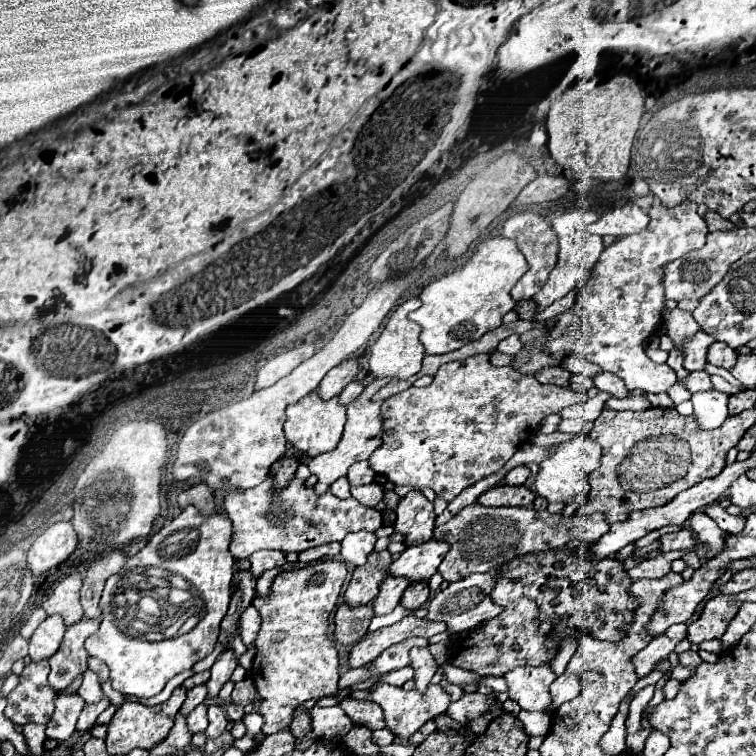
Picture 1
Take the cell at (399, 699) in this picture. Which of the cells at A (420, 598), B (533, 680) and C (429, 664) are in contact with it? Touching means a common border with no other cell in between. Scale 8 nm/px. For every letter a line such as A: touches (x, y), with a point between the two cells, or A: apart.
A: apart
B: apart
C: touches (425, 689)

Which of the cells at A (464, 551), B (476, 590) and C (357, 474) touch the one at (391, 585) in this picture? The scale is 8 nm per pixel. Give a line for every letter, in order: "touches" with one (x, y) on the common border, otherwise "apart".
A: apart
B: apart
C: apart

